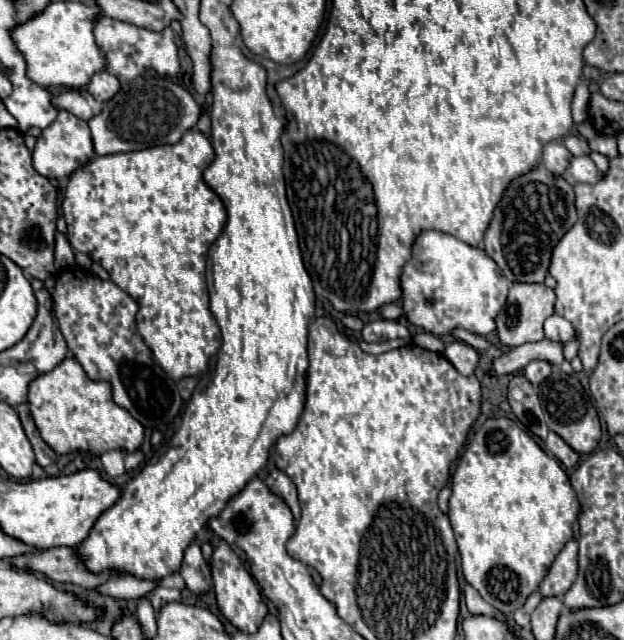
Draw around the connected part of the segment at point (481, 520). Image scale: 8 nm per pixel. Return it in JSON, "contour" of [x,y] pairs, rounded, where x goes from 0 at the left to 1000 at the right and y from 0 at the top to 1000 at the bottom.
{"contour":[[[784,653],[761,672],[726,741],[723,763],[720,813],[729,828],[742,900],[777,941],[806,959],[822,959],[838,950],[841,938],[864,919],[889,869],[918,841],[918,816],[928,803],[925,772],[896,722],[877,713],[864,694],[816,653]]]}

